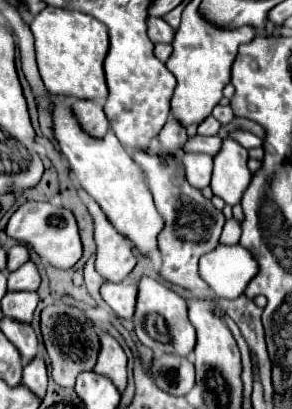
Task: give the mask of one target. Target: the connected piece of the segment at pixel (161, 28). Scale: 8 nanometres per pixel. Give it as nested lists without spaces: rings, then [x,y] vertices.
[[[149,16],[147,20],[148,36],[154,44],[172,43],[175,31],[163,18]]]

